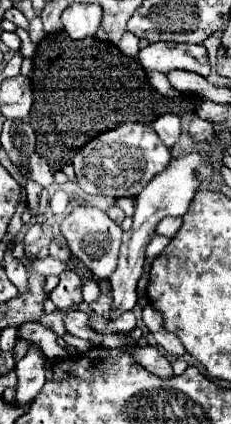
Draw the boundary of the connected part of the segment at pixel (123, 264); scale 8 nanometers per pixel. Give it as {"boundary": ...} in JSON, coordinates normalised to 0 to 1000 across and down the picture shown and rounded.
{"boundary":[[[818,361],[792,366],[723,389],[723,399],[688,413],[671,413],[645,436],[593,460],[593,483],[584,483],[584,512],[576,512],[576,535],[558,550],[532,550],[532,578],[515,592],[515,620],[498,644],[472,653],[481,667],[481,691],[489,691],[489,715],[481,715],[481,738],[472,757],[498,757],[524,738],[567,733],[593,719],[593,663],[619,649],[619,620],[628,620],[628,583],[636,568],[654,568],[680,526],[706,512],[792,512],[818,493],[818,479],[896,417],[922,413],[922,394],[887,389],[887,370],[861,361]]]}

